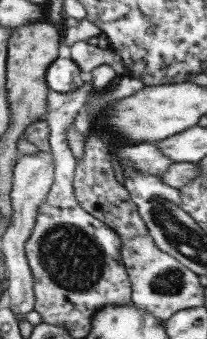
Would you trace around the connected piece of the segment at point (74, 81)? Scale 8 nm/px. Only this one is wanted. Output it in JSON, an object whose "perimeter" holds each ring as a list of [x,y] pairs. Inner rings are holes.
{"perimeter":[[[58,57],[48,67],[46,80],[49,89],[59,93],[69,93],[79,89],[85,82],[80,67],[71,58]]]}

